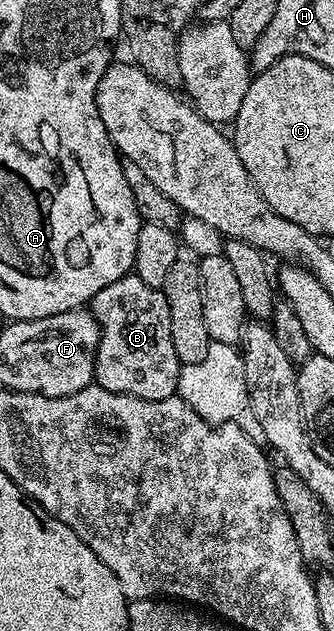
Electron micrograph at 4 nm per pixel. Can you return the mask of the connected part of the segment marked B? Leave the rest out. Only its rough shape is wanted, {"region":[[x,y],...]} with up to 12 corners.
{"region":[[128,273],[94,295],[98,386],[178,392],[169,305]]}

